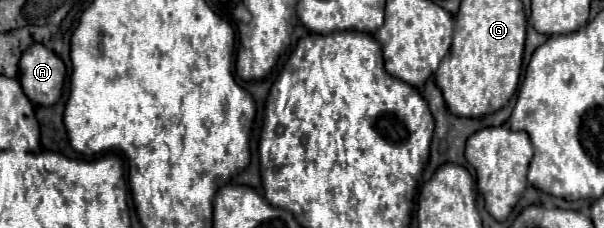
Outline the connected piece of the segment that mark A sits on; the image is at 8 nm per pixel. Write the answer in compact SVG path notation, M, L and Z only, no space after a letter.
M32 44L20 60L20 84L24 94L38 106L52 106L60 100L66 78L66 64L44 44Z

